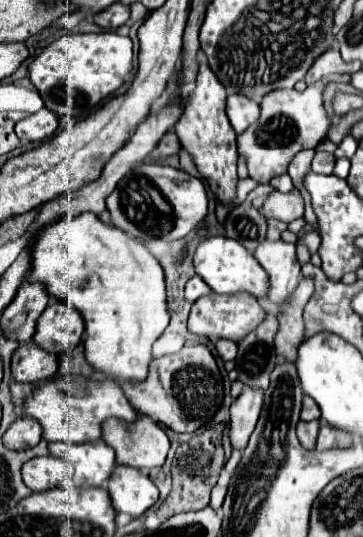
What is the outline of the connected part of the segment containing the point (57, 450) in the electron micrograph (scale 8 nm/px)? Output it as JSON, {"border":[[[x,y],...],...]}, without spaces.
{"border":[[[103,439],[87,443],[49,443],[51,455],[71,461],[75,465],[75,485],[77,487],[99,487],[109,479],[115,467],[115,451],[103,443]]]}

